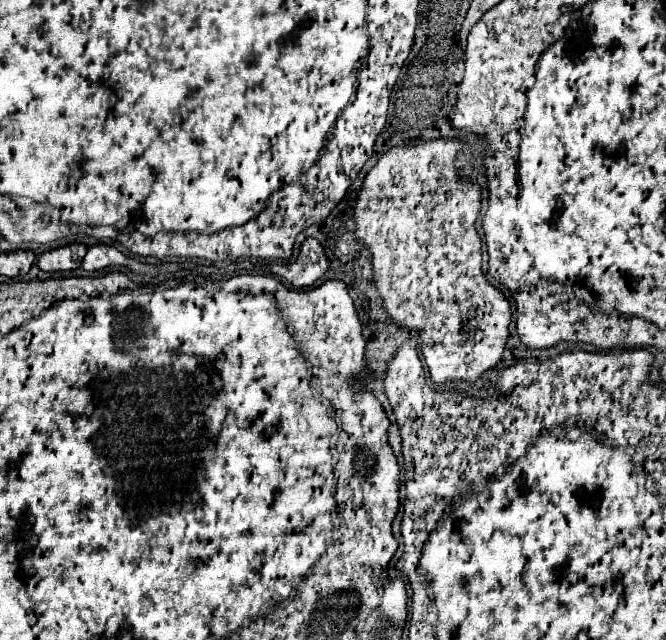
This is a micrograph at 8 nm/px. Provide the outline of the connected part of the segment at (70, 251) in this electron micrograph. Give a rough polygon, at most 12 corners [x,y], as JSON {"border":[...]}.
{"border":[[69,244],[39,256],[45,272],[81,268],[87,246]]}

